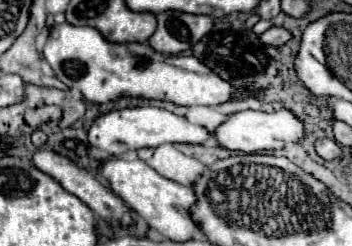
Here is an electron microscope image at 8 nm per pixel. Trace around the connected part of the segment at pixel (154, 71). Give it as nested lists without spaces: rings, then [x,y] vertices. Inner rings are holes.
[[[54,25],[42,53],[64,85],[80,91],[84,99],[98,105],[120,97],[158,99],[182,107],[220,105],[238,95],[228,81],[194,55],[164,55],[148,43],[110,43],[94,27]]]

